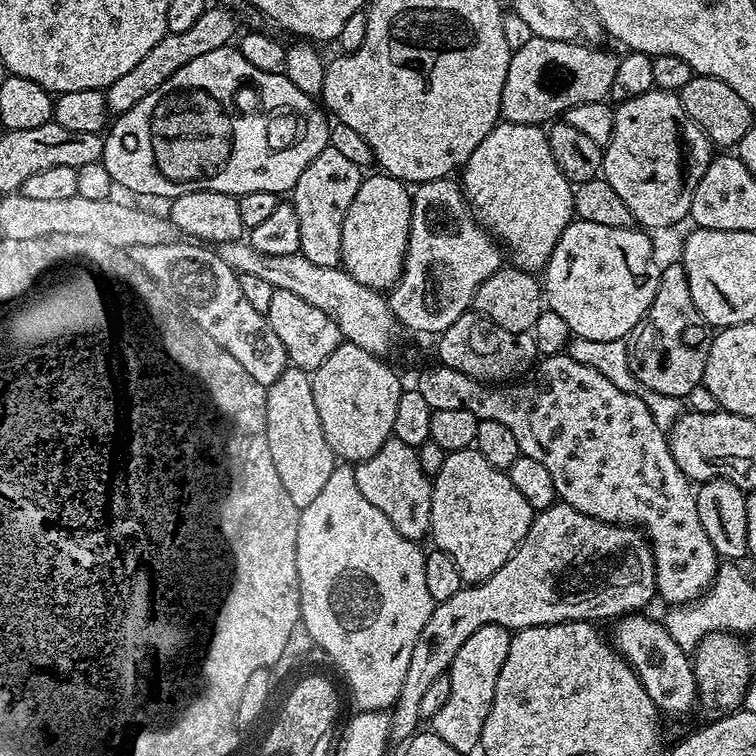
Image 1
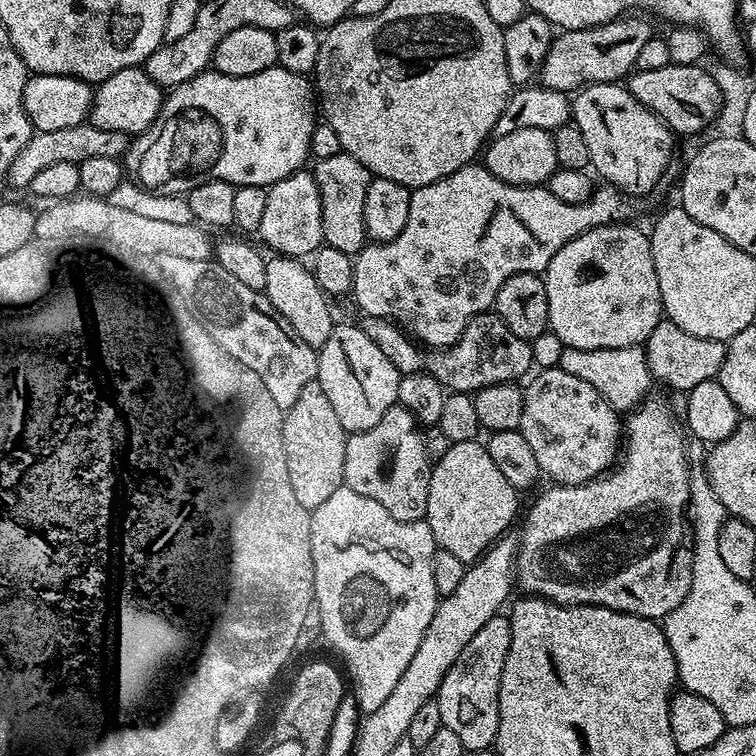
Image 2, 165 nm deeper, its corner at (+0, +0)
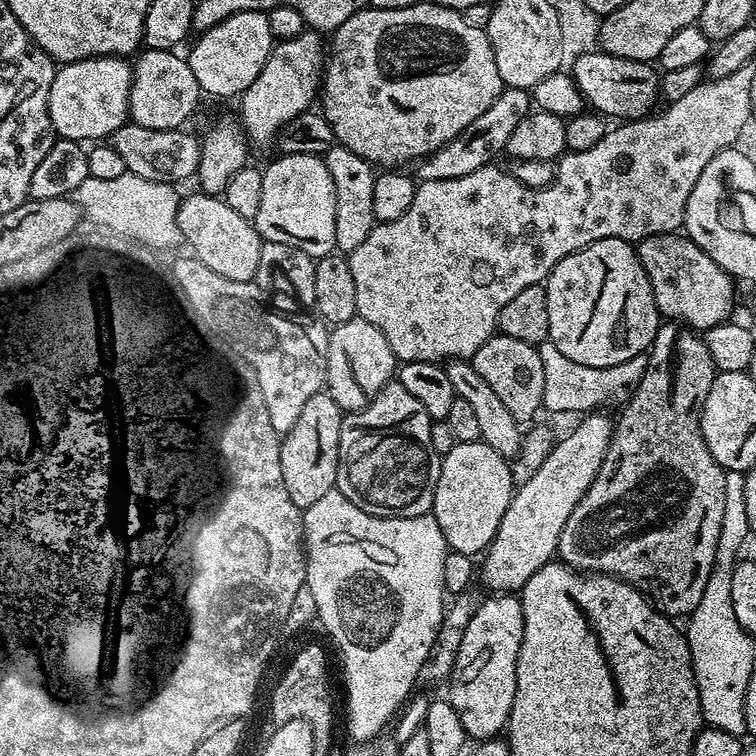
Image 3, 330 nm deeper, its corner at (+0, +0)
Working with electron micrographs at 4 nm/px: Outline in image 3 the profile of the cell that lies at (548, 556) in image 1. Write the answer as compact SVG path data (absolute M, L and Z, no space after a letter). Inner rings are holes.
M676 322L661 323L647 357L646 370L642 374L642 378L636 383L636 387L631 389L630 395L623 405L625 408L624 413L620 416L620 421L618 419L615 421L612 440L606 450L606 458L602 462L590 490L586 490L582 502L578 502L578 506L574 506L574 510L558 538L556 556L568 567L575 568L581 574L617 576L619 580L633 584L639 592L644 593L655 604L659 612L664 613L665 616L687 618L691 616L694 606L698 606L698 602L702 602L702 590L706 590L706 582L710 578L712 567L716 561L718 534L722 530L722 518L726 514L726 506L730 502L730 496L728 496L729 477L724 468L718 466L718 462L714 462L714 454L710 454L710 450L706 450L706 442L702 438L702 426L700 425L702 406L706 402L706 394L710 394L710 386L714 382L717 370L712 361L710 350L704 345L703 335Z

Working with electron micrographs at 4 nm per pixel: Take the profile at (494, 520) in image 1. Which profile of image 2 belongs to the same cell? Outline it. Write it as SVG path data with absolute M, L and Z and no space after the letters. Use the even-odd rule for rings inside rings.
M479 439L452 444L446 455L432 464L430 486L426 510L428 525L436 539L437 549L454 554L466 566L471 566L509 531L512 519L516 516L520 504L516 501L518 490L506 482L505 476L498 471L494 458L490 458L487 447Z

